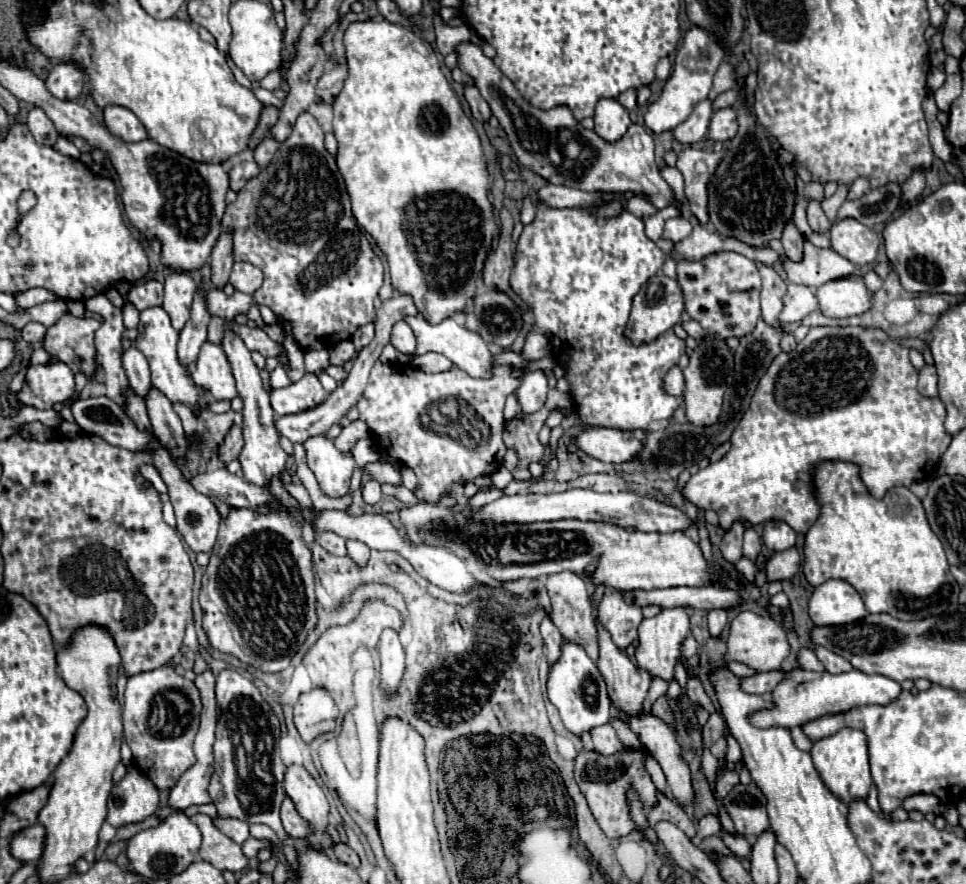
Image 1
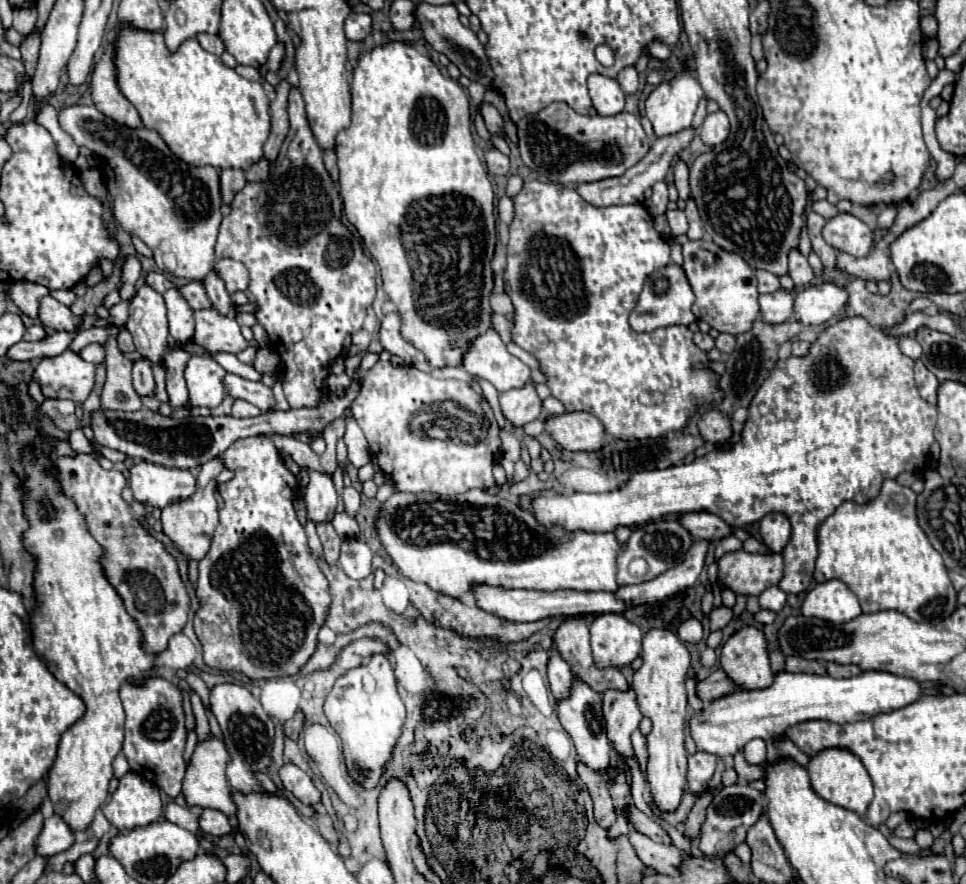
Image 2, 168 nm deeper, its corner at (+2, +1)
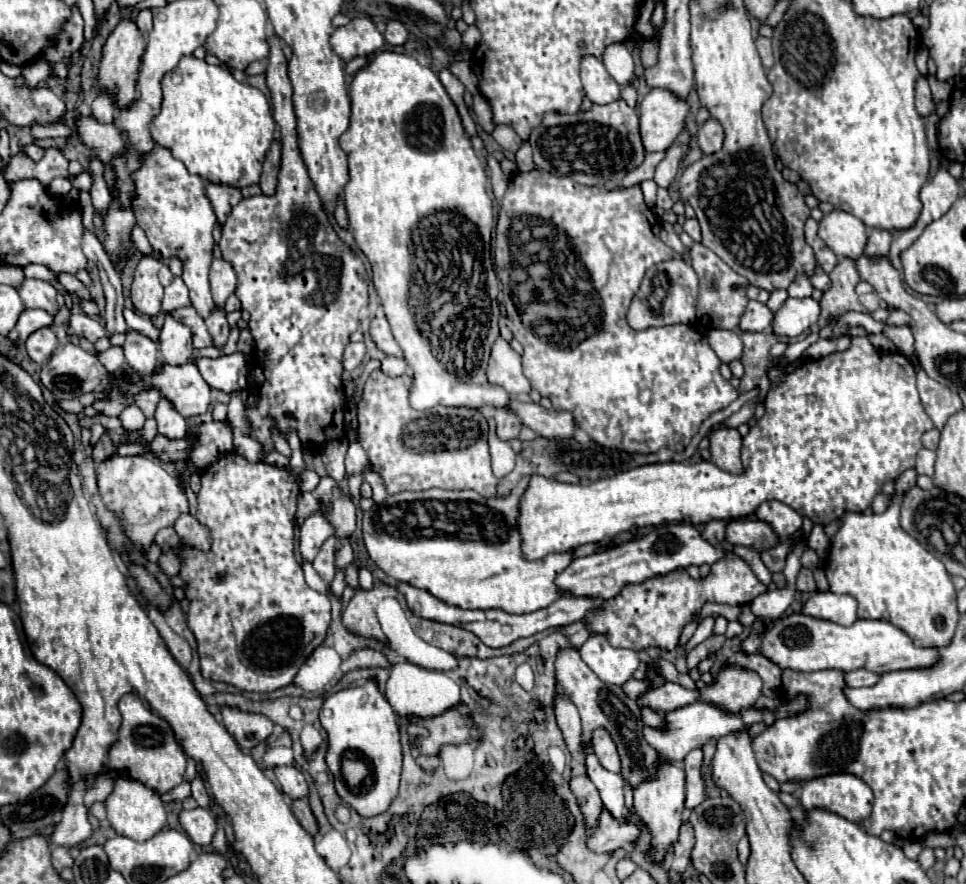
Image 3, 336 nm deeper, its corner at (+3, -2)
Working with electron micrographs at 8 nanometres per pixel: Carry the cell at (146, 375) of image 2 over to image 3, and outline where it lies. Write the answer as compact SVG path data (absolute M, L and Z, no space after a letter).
M132 331L126 333L126 343L122 349L132 373L140 373L140 377L154 373L158 365L158 345L154 341Z

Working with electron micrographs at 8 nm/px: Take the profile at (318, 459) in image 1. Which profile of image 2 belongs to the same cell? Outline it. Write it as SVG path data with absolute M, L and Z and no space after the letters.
M311 470L303 502L305 502L305 508L307 508L307 518L313 524L331 522L333 516L335 516L337 502L339 502L333 480L329 476L321 474L321 472Z

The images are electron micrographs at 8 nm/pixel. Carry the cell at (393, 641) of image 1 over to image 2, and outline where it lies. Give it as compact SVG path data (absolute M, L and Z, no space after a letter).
M375 654L363 666L341 676L325 700L325 716L341 736L349 774L363 788L375 788L405 724L405 706L399 698L397 680L389 660L381 654Z

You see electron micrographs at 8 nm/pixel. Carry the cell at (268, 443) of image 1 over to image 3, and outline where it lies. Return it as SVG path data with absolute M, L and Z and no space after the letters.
M236 453L232 457L220 457L220 461L212 463L208 469L202 471L202 489L198 493L198 515L196 515L196 519L202 521L206 527L210 527L212 549L208 553L202 553L202 551L196 551L196 549L182 549L184 563L182 563L180 577L188 583L188 587L186 587L186 597L190 599L188 627L198 641L200 669L202 669L204 679L224 681L224 683L230 683L230 685L242 689L242 691L270 693L274 689L280 689L280 687L286 687L288 683L292 683L292 679L296 677L296 673L304 665L304 661L310 657L310 653L318 645L322 645L322 641L328 633L328 625L330 625L330 599L328 599L328 595L318 593L318 591L314 591L306 585L304 575L302 575L302 567L294 557L294 513L296 513L298 495L300 495L300 485L298 485L298 479L296 479L294 473L290 473L286 469L280 469L276 465L264 463L264 461L250 463Z

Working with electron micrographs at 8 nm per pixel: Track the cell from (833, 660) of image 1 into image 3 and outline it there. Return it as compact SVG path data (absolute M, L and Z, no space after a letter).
M856 669L856 671L846 673L844 681L846 681L848 687L870 687L870 685L874 685L878 681L878 675L870 673L866 669Z

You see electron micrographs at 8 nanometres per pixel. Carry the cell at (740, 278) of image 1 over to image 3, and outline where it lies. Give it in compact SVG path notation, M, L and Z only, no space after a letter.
M694 243L690 249L692 257L692 269L696 271L700 279L700 291L698 291L698 321L708 327L708 329L728 329L736 331L740 325L740 317L744 315L744 309L748 305L746 289L748 289L748 279L732 271L714 251L704 247L702 243Z

